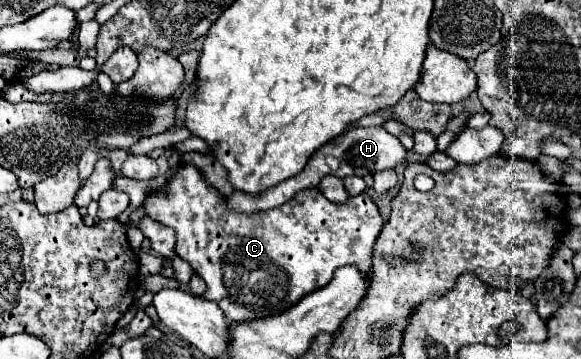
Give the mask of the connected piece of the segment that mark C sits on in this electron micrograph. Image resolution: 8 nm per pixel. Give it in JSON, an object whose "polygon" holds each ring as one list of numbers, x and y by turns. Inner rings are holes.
{"polygon":[[183,165,175,179,167,185,167,193,149,195,143,207,151,219,175,229,175,253,207,283,203,297,217,301,225,317,233,323,269,317,293,307,297,299,303,299,307,293,329,283,339,267,357,265,363,271,363,277,371,271,371,249,383,229,383,217,367,193,351,197,347,203,331,203,319,189,305,189,277,209,243,215,229,211,225,207,225,197,207,185,193,165]]}

